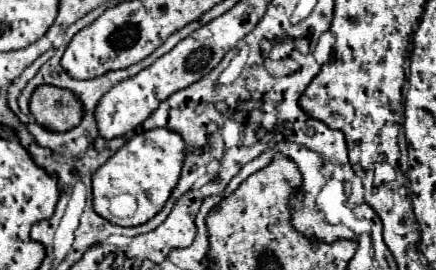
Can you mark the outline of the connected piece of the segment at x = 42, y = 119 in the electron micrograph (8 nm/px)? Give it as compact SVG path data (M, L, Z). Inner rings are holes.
M42 84L32 94L30 114L48 130L66 132L82 120L82 102L78 102L78 96L70 94L70 90Z

